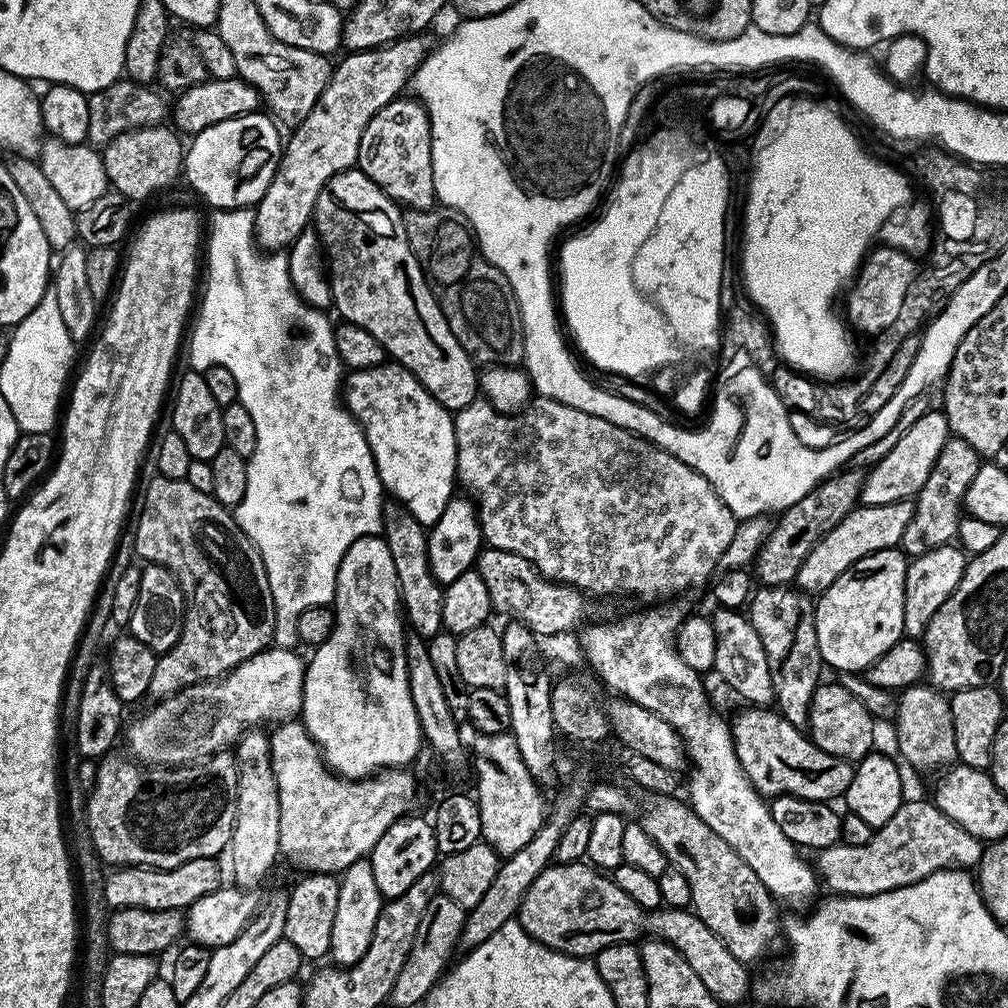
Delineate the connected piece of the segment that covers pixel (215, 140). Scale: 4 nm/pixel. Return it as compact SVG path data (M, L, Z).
M257 110L195 133L184 153L183 179L212 210L246 208L259 204L280 168L281 129L271 115Z

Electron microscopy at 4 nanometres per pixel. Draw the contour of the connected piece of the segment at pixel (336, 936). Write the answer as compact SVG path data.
M371 859L354 862L339 877L339 882L338 907L330 933L330 960L336 966L351 966L370 950L370 938L374 938L374 926L378 926L378 914L384 909L386 900L380 895L378 882L374 882Z

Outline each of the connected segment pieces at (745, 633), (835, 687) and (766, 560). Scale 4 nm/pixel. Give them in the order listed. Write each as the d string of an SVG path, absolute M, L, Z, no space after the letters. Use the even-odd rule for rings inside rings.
M717 607L710 619L714 626L714 662L712 668L742 699L752 706L768 706L776 699L774 682L770 682L770 662L766 662L766 650L762 650L762 638L748 621L743 611Z
M822 682L814 690L814 698L810 702L808 711L807 735L826 754L834 754L843 760L859 762L873 751L872 743L876 740L877 717L850 690L846 690L843 683L828 684Z
M860 470L847 471L840 472L837 476L829 475L821 480L818 486L814 486L814 490L806 494L806 498L794 502L794 506L779 513L773 523L772 532L760 547L760 553L756 555L754 561L754 576L757 581L760 579L761 585L769 587L791 585L802 562L806 562L810 550L814 550L814 546L818 546L821 538L830 534L830 530L834 530L834 526L838 526L838 522L842 522L846 514L850 514L858 507L865 473Z

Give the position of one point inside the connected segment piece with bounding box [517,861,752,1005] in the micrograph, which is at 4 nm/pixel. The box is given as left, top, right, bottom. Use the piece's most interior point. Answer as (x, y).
(572, 908)

